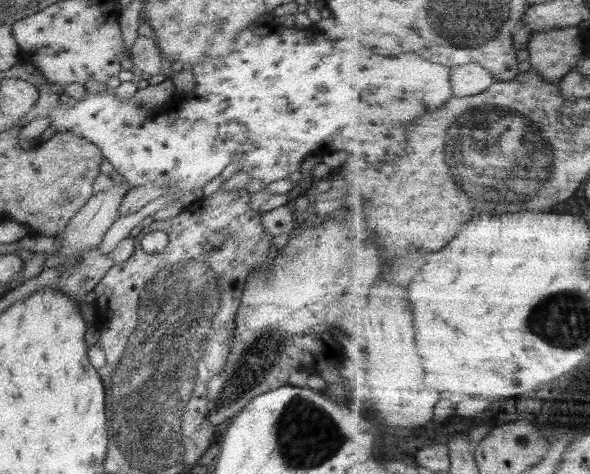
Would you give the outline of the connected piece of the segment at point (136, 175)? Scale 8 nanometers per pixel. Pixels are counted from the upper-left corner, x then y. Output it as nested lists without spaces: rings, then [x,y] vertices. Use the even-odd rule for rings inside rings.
[[[268,22],[259,25],[252,24],[244,28],[237,35],[236,43],[229,54],[221,54],[219,58],[206,60],[193,66],[193,72],[197,81],[197,86],[194,90],[180,93],[159,107],[149,109],[147,107],[139,107],[133,101],[133,97],[128,100],[121,100],[117,97],[117,93],[114,90],[115,83],[113,83],[105,92],[95,94],[86,92],[85,96],[78,100],[78,103],[72,108],[67,107],[61,100],[58,100],[59,105],[54,109],[50,109],[49,113],[51,115],[48,117],[53,119],[50,125],[55,126],[54,134],[65,134],[65,132],[69,131],[99,147],[103,152],[103,156],[117,169],[123,180],[131,184],[132,188],[147,185],[148,182],[163,180],[163,185],[167,185],[170,188],[169,195],[175,195],[178,198],[179,195],[188,193],[190,190],[203,188],[210,180],[220,175],[221,171],[231,161],[237,161],[240,164],[240,171],[247,172],[251,179],[257,178],[269,184],[270,182],[275,182],[275,180],[289,178],[290,173],[300,170],[301,163],[306,157],[316,153],[323,153],[333,161],[340,159],[351,160],[353,158],[354,162],[359,158],[359,154],[365,154],[367,160],[369,160],[366,163],[373,165],[399,160],[399,158],[407,156],[407,148],[409,148],[407,135],[410,124],[418,118],[425,116],[429,111],[435,112],[443,108],[455,97],[454,83],[452,82],[453,68],[452,66],[433,62],[419,53],[401,53],[399,56],[391,56],[391,58],[373,54],[363,44],[361,46],[349,44],[349,38],[340,35],[330,26],[322,32],[318,32],[317,36],[313,36],[311,44],[309,44],[309,34],[305,32],[305,28],[288,28],[276,22]]]

